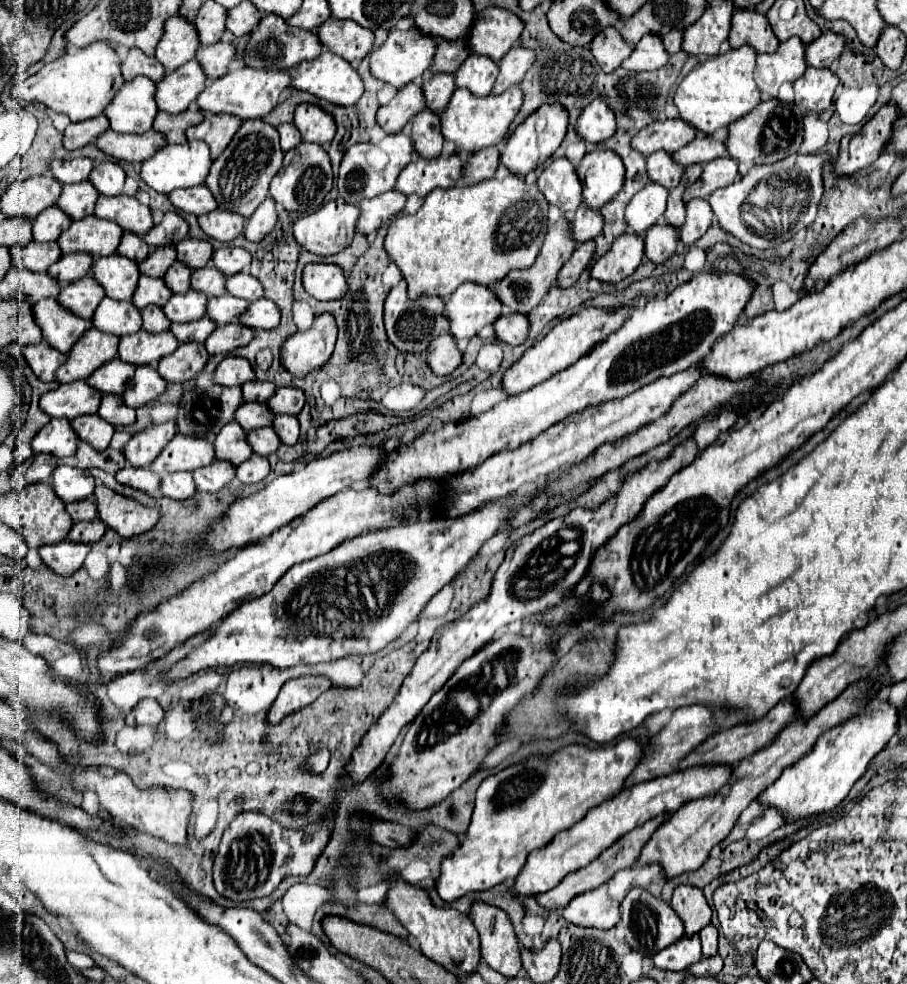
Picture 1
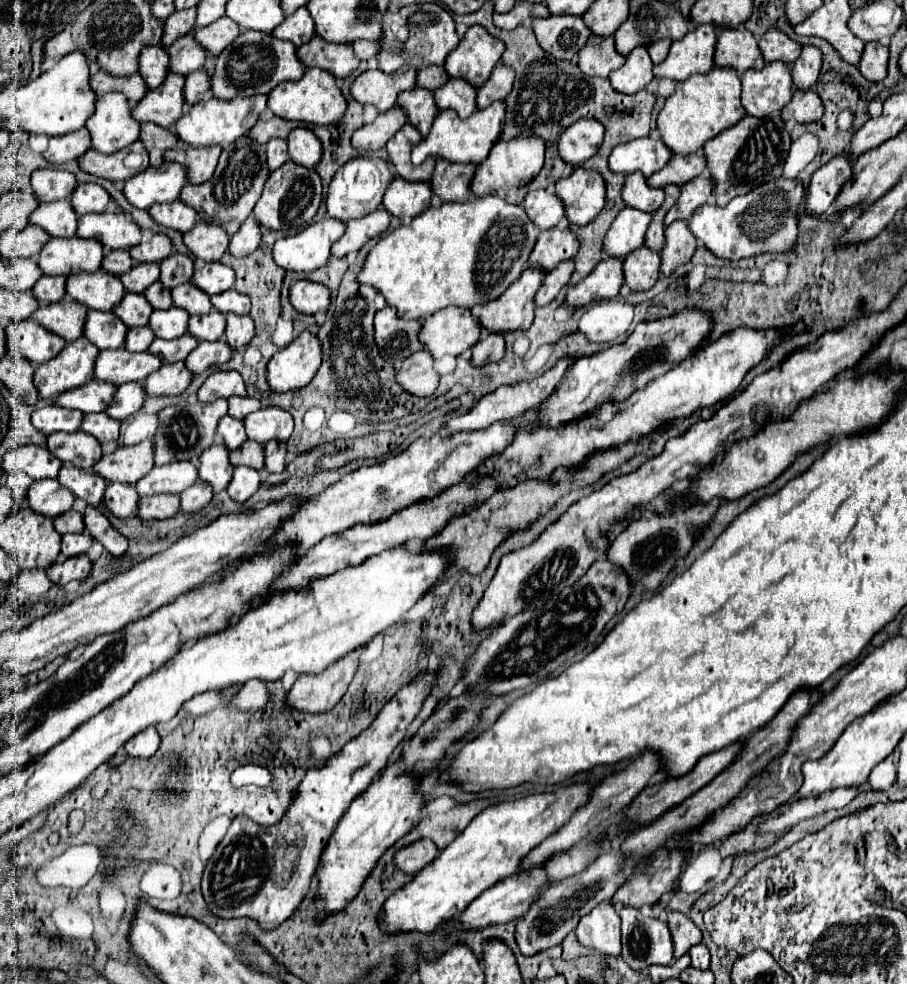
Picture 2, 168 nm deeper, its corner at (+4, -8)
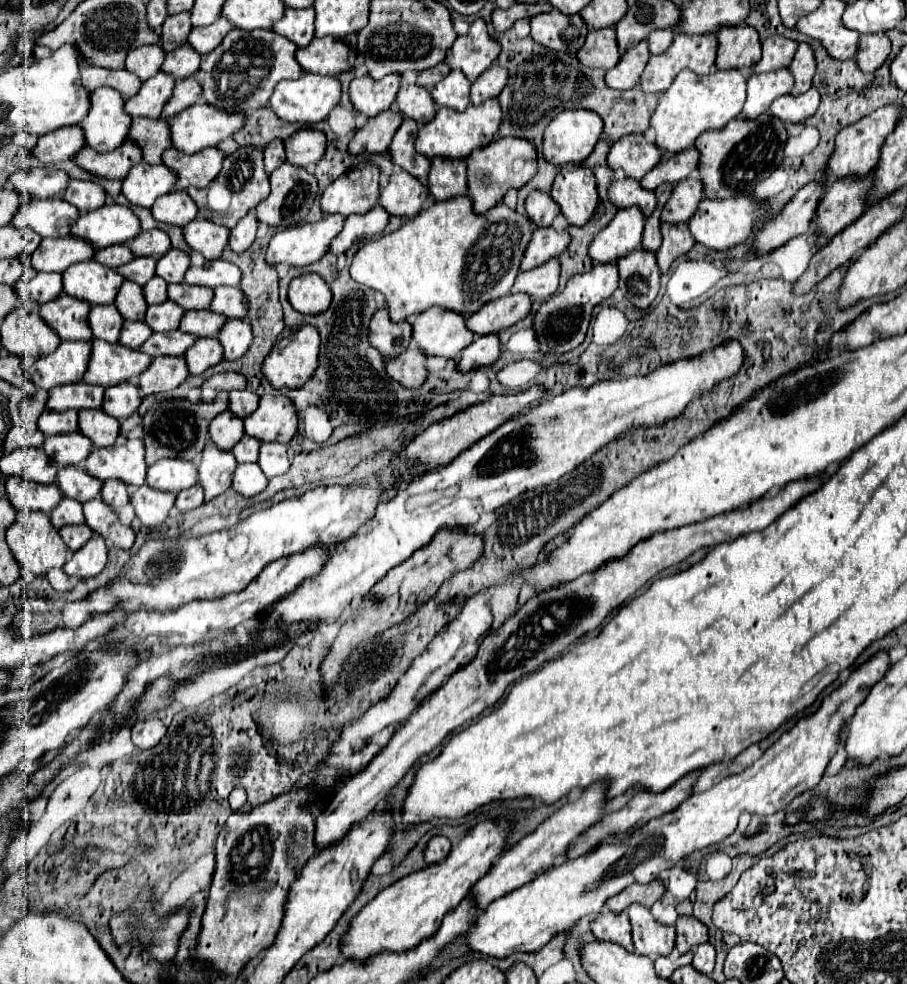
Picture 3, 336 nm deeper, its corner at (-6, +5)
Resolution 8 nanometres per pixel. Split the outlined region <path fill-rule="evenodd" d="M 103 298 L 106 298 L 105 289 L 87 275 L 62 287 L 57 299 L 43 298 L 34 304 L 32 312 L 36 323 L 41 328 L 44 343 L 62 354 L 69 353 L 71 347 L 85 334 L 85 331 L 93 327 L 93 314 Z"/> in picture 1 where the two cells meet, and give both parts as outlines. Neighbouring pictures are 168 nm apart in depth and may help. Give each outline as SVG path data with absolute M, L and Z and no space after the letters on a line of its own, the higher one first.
M90 275L66 284L57 295L58 303L64 309L86 319L93 319L93 314L103 298L106 298L105 289L102 289Z
M43 298L32 309L44 343L65 355L85 331L93 327L92 319L80 318L70 313L56 298Z

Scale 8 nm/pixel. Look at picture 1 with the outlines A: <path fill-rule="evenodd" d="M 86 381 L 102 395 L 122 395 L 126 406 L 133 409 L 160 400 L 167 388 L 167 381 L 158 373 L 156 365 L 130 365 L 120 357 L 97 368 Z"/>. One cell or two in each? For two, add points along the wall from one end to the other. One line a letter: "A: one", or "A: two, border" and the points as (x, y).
A: two, border (137, 366), (132, 379), (125, 386), (124, 392), (121, 394)

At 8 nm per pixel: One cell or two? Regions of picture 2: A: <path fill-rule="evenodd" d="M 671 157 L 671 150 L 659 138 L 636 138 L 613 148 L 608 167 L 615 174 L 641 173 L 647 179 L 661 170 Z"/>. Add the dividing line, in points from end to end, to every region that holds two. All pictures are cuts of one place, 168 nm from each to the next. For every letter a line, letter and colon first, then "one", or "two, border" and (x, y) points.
A: one

